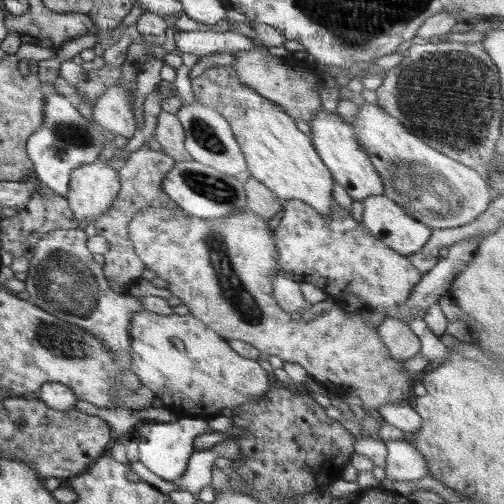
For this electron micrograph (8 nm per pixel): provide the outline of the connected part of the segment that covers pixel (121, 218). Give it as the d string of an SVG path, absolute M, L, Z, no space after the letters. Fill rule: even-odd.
M142 145L135 152L126 155L125 160L117 168L121 189L108 209L108 212L98 216L93 224L96 233L103 236L111 246L111 250L104 254L103 273L111 286L119 286L127 290L141 278L145 264L136 256L132 241L128 238L128 224L132 222L135 214L146 207L164 207L168 210L182 211L163 190L162 181L167 172L174 166L175 160L164 151L151 150Z

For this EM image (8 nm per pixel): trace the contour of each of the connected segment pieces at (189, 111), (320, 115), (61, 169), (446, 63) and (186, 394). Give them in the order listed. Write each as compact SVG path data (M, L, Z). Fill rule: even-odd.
M198 101L181 105L175 114L185 132L185 149L194 161L211 166L228 176L244 176L247 170L245 154L240 150L228 121L213 108Z
M324 108L317 112L310 122L311 139L316 152L332 173L334 180L348 192L353 200L362 201L369 196L383 194L380 175L361 147L351 124L346 123L336 111L326 111Z
M47 88L45 113L40 128L35 130L26 143L28 158L33 164L33 176L42 185L65 196L68 192L71 172L83 164L90 164L100 158L104 150L107 133L88 113L75 105L75 100L60 96L56 91Z
M438 39L430 40L427 44L414 41L407 51L401 63L387 71L382 86L375 91L377 104L412 134L418 136L424 144L456 162L473 168L482 177L488 176L489 168L484 170L486 164L490 164L499 156L495 146L501 137L502 95L496 65L489 58L482 43L459 43Z
M144 310L138 311L133 314L128 331L131 336L130 346L133 350L129 369L143 382L143 386L149 388L155 396L160 398L164 407L178 416L200 417L207 422L219 414L228 413L245 402L263 397L265 392L271 388L267 371L260 366L257 360L236 354L227 345L226 339L190 313L162 315ZM172 338L180 338L184 348L178 350L174 347Z

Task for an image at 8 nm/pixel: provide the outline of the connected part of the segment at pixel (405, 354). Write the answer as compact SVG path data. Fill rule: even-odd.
M388 316L376 329L389 355L396 360L407 361L421 349L421 340L409 329L406 322Z

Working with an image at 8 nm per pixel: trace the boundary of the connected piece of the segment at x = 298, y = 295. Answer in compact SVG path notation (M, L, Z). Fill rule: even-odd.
M279 267L277 269L277 275L273 278L273 291L278 306L286 312L303 313L309 306L304 300L299 283Z

